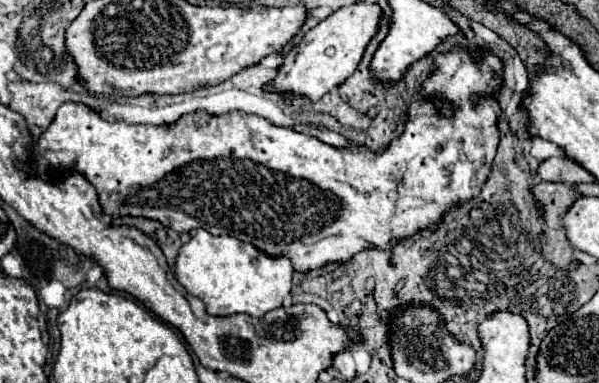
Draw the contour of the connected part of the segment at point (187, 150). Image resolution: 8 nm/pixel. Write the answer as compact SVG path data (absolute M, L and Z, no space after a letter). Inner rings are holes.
M451 47L449 51L437 55L437 67L433 69L433 75L429 75L429 79L425 79L425 83L421 85L421 91L417 91L417 95L413 95L411 103L409 103L409 111L405 117L405 129L401 133L401 137L397 137L395 141L389 143L389 147L385 151L371 151L369 147L361 145L361 147L331 147L321 143L319 139L293 131L289 127L275 127L271 125L267 119L257 117L257 115L247 115L243 111L235 111L229 115L219 115L213 117L205 111L197 111L197 113L189 113L183 115L177 123L173 125L129 125L129 123L107 123L103 121L91 107L83 105L83 103L63 103L53 119L53 123L33 141L33 145L29 147L29 163L31 163L31 173L33 175L41 175L41 171L49 171L53 175L67 175L67 173L79 173L83 175L97 191L101 209L105 215L109 217L147 217L147 219L155 219L159 223L163 223L165 227L173 229L173 231L181 231L181 233L189 233L191 229L205 229L211 235L231 235L239 241L251 243L253 247L257 247L259 251L271 255L271 257L289 257L295 271L299 273L307 273L319 267L325 267L327 263L347 263L349 259L353 259L353 255L369 249L369 247L377 247L387 251L389 247L393 247L393 243L397 243L397 239L409 239L409 235L415 235L417 231L423 229L437 229L437 223L441 223L441 219L453 211L453 207L457 203L467 203L469 199L477 197L481 193L481 187L485 185L485 179L489 179L489 171L499 147L499 127L497 127L497 119L501 117L501 107L497 101L497 93L501 93L503 87L503 61L499 57L471 57L471 53L479 53L477 49L469 49L469 47ZM437 101L441 103L449 103L453 107L453 115L443 115L441 109L435 105ZM397 183L403 185L405 197L407 201L397 201Z

